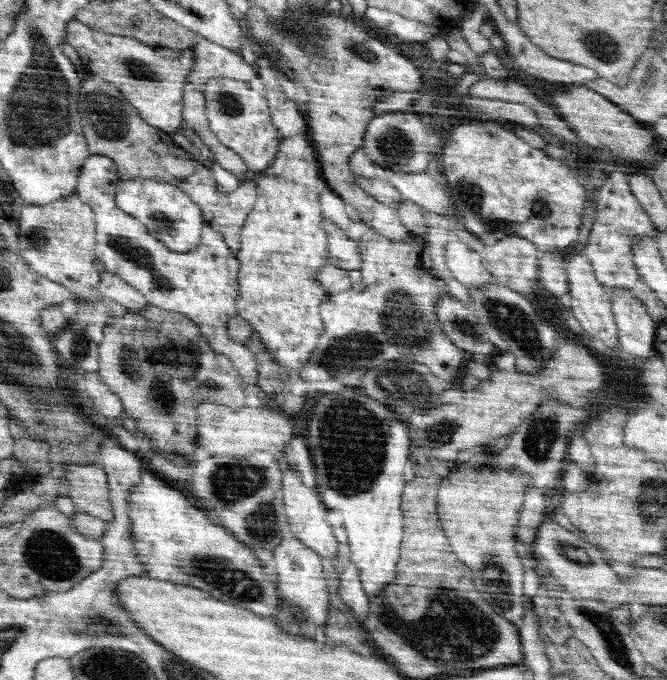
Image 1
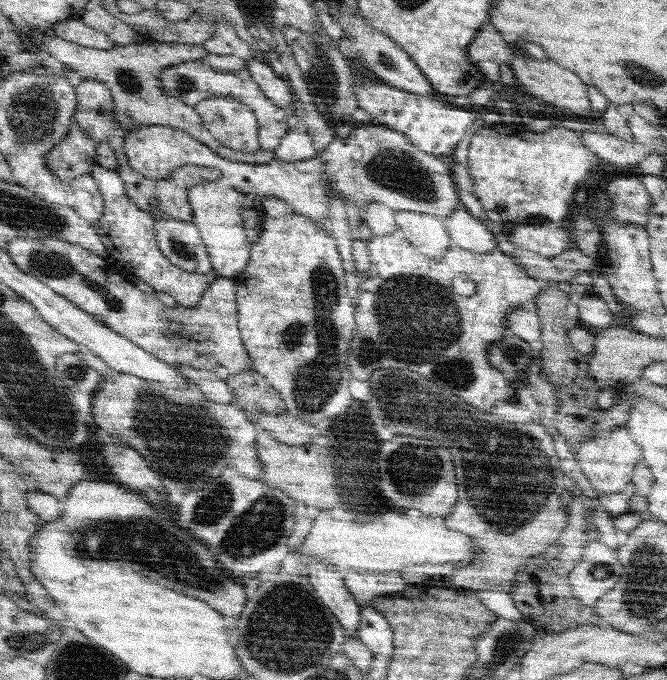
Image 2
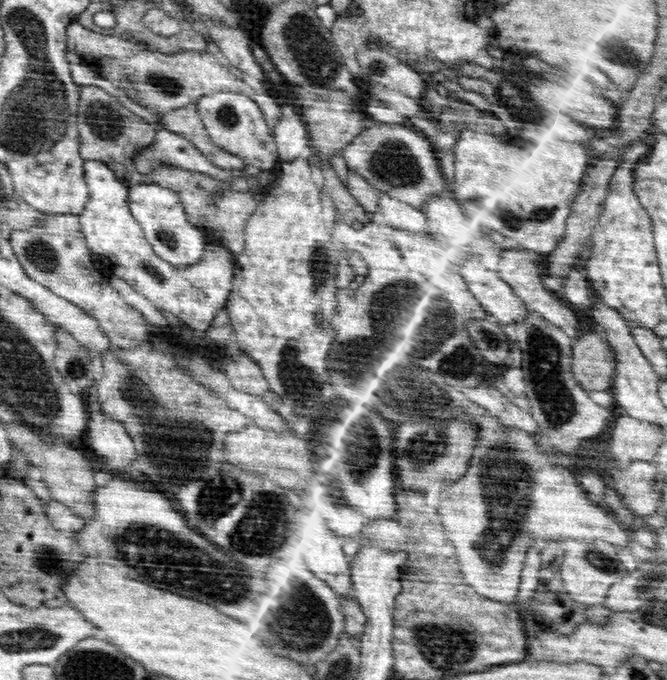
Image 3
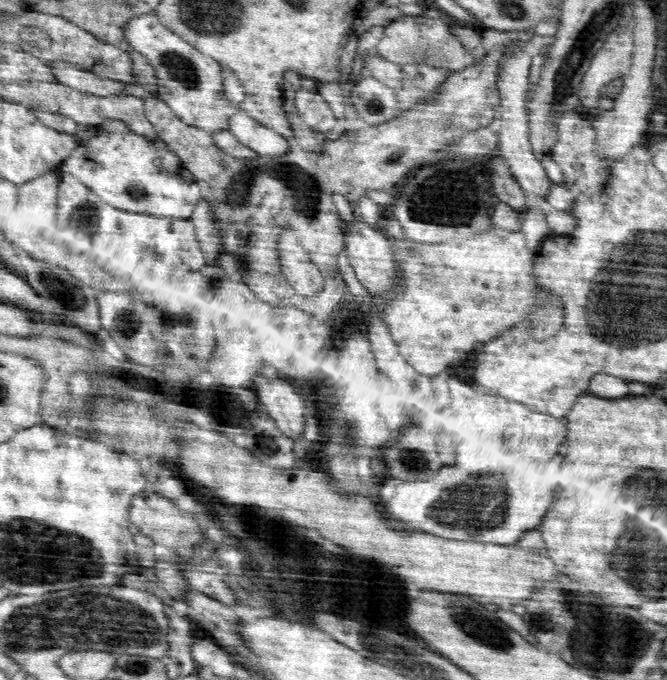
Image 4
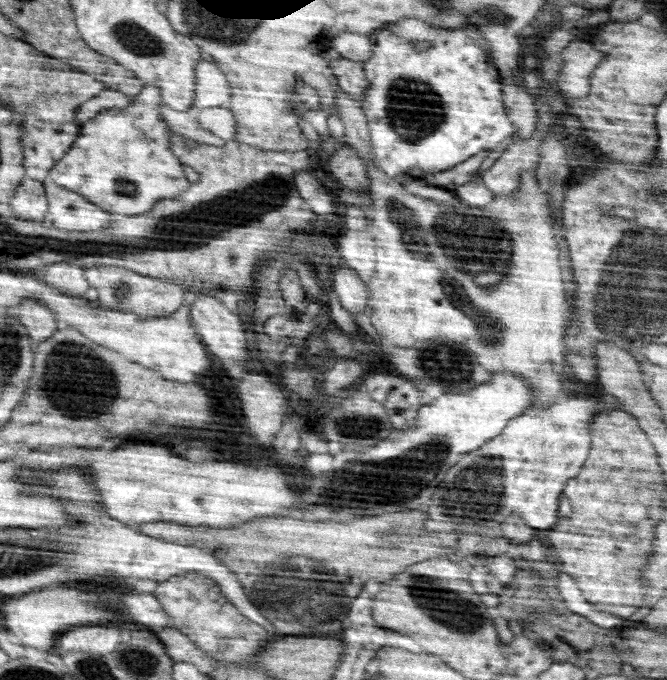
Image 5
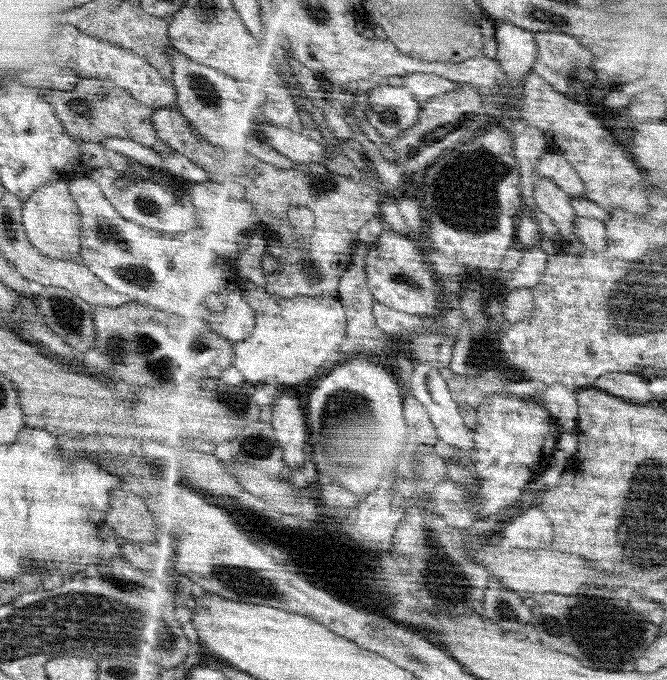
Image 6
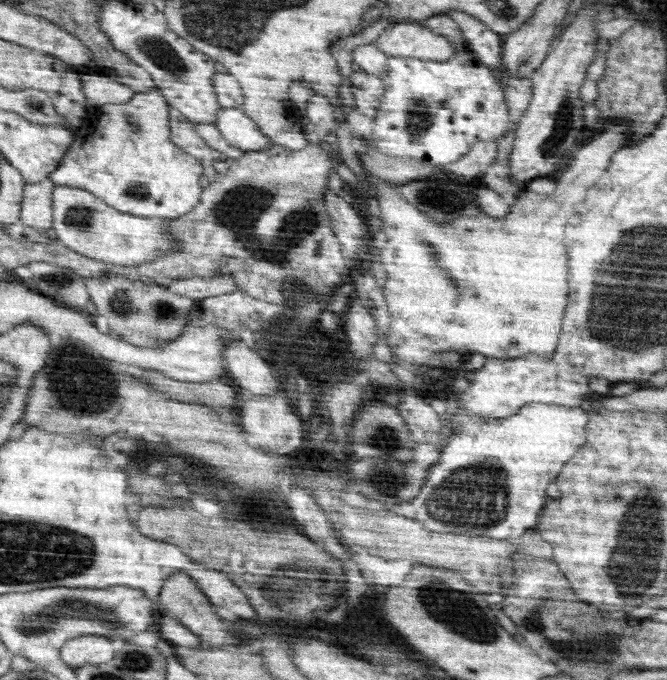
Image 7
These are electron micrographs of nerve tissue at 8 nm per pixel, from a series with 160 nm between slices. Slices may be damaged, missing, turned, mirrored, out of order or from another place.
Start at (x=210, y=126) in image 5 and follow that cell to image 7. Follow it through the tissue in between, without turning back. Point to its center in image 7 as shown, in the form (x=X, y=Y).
(x=234, y=124)

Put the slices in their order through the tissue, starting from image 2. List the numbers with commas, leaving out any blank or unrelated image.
2, 3, 1, 6, 4, 7, 5

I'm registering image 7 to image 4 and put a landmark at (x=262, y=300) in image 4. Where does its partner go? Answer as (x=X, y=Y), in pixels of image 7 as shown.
(x=269, y=302)

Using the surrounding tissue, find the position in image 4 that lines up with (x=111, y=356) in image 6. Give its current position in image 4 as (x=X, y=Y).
(x=119, y=354)

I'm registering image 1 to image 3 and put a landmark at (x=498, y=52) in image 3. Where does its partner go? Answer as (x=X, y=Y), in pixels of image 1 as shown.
(x=501, y=47)

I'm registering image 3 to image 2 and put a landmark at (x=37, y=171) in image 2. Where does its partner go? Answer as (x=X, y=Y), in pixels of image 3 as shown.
(x=34, y=176)

